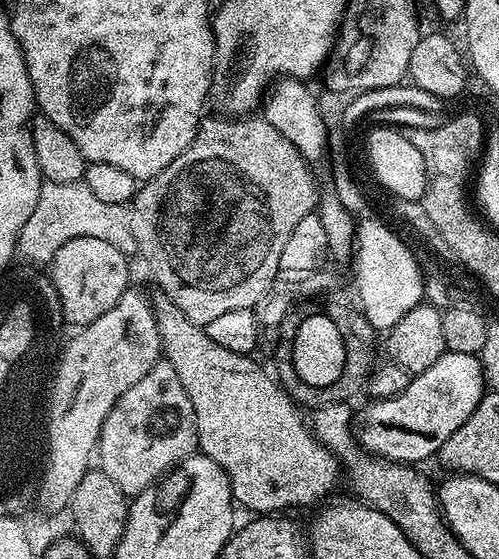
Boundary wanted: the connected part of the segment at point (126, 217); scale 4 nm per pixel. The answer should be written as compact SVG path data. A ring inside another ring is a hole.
M82 180L77 182L44 182L38 195L37 206L19 234L18 252L31 261L48 264L57 250L77 237L99 237L116 245L123 255L138 254L139 243L133 237L130 212L126 204L107 205L100 201Z

